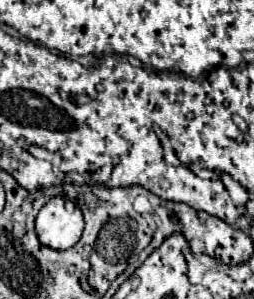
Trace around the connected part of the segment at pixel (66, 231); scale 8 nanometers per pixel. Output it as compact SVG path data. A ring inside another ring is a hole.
M53 197L43 205L35 219L37 237L45 247L69 249L83 233L83 215L77 205L69 207L67 197Z

